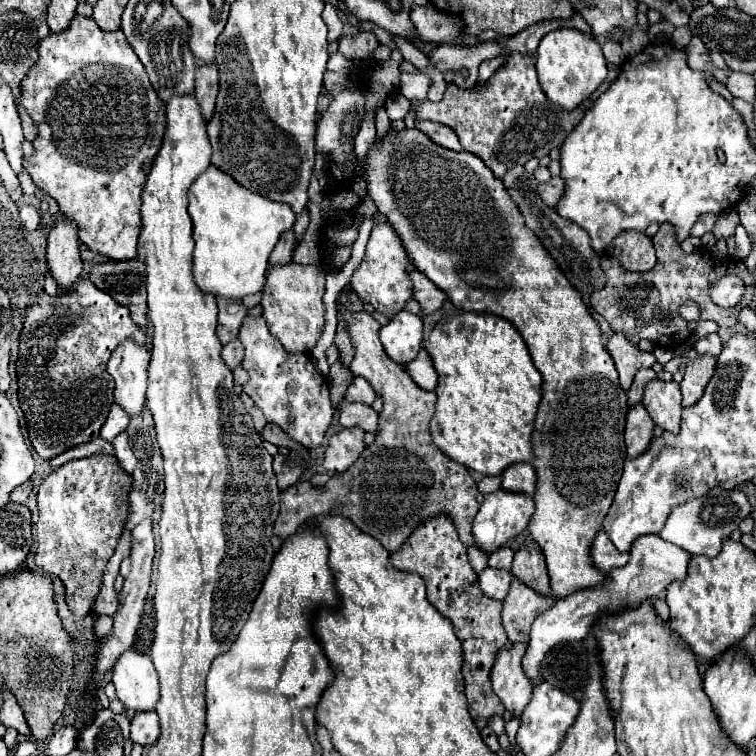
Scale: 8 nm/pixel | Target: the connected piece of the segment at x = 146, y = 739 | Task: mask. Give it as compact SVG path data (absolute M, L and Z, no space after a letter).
M141 712L131 720L131 740L143 746L153 744L159 738L159 718L157 712Z

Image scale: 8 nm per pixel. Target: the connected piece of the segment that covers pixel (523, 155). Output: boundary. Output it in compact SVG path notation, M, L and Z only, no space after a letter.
M511 54L505 68L497 70L481 90L465 90L449 82L441 102L415 100L411 102L415 120L433 120L455 130L463 150L479 156L497 178L513 164L525 164L531 156L543 158L551 148L557 148L565 142L569 132L579 124L583 112L579 108L567 112L547 100L543 94L535 60L529 54Z

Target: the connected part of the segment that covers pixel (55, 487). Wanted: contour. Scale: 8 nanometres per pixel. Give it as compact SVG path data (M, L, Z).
M95 454L81 460L71 460L63 464L61 468L53 470L37 492L37 504L39 504L39 522L37 522L37 550L35 550L35 564L55 574L63 580L67 590L67 606L73 612L75 618L85 618L92 612L101 578L105 572L105 566L109 558L113 556L113 550L117 546L117 540L121 536L121 530L127 520L129 500L127 494L131 490L131 476L119 466L115 456L107 454Z

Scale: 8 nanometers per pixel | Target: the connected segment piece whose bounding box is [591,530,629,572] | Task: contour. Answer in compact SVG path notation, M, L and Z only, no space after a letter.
M599 530L593 544L591 544L591 560L595 568L601 572L609 572L611 568L625 566L629 560L629 554L619 554L613 546L613 542L607 538L605 530Z

